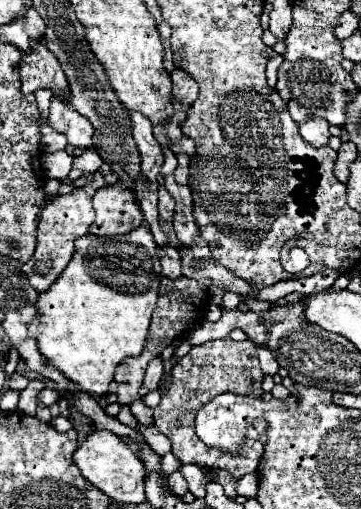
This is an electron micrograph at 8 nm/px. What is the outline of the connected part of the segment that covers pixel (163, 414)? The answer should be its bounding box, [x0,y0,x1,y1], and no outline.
[154,338,264,478]

